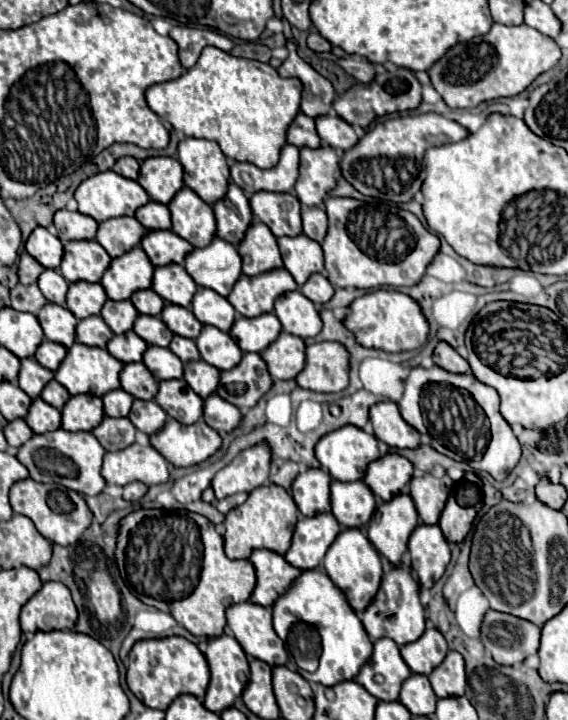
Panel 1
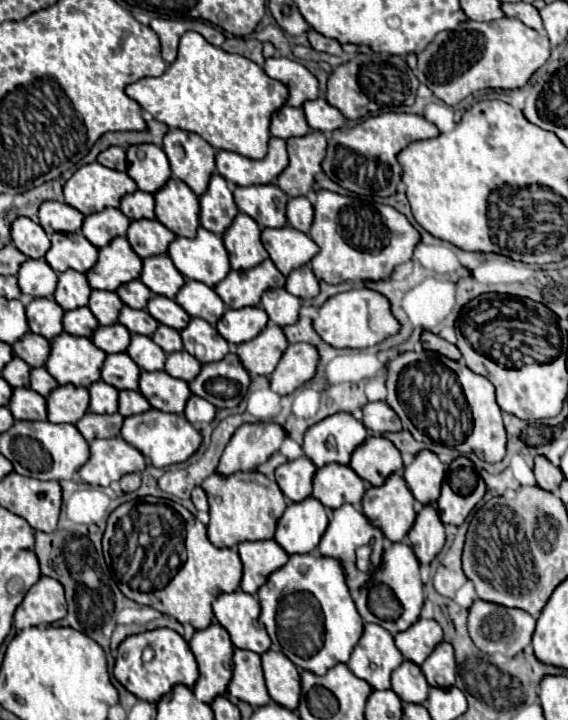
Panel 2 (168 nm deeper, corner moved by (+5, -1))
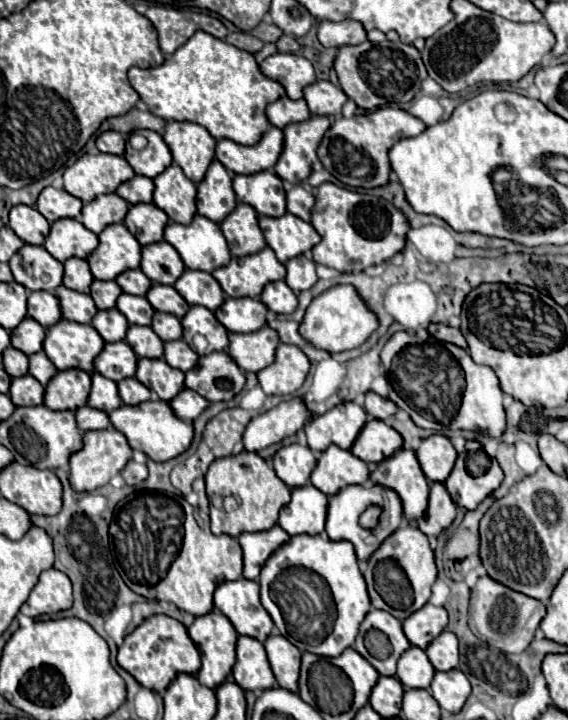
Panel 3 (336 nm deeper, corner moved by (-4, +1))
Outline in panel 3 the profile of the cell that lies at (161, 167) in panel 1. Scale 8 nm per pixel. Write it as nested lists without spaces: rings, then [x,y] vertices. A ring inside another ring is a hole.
[[[139,130],[139,132],[149,140],[149,144],[143,150],[133,150],[127,144],[123,156],[131,164],[135,174],[141,174],[141,176],[147,176],[147,178],[155,178],[157,174],[161,174],[173,162],[171,150],[163,142],[161,134],[157,134],[153,130]]]

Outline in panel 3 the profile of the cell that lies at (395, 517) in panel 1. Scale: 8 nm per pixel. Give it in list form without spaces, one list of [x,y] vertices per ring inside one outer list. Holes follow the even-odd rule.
[[[399,448],[389,458],[377,462],[377,468],[371,472],[371,482],[387,486],[401,496],[407,520],[421,518],[425,514],[429,480],[425,478],[413,450]]]

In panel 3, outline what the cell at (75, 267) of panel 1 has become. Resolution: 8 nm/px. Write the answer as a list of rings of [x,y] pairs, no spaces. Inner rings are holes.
[[[63,218],[51,224],[43,248],[51,252],[51,256],[55,256],[59,262],[65,262],[71,256],[87,258],[95,250],[95,244],[99,244],[97,234],[87,230],[79,220]]]

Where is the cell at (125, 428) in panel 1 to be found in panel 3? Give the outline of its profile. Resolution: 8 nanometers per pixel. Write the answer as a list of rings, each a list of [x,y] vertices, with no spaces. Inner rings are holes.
[[[81,406],[75,410],[75,418],[77,418],[77,426],[81,432],[87,430],[103,430],[109,428],[109,420],[107,414],[103,410],[91,408],[91,406]]]

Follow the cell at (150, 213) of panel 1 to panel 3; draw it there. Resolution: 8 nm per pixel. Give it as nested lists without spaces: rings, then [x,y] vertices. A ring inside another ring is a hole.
[[[133,176],[131,180],[123,182],[117,188],[117,194],[127,200],[129,204],[139,204],[139,202],[151,202],[153,196],[153,180],[147,176]]]

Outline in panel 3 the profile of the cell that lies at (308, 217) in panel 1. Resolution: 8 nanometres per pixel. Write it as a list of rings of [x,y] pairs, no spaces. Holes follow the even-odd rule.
[[[295,184],[291,190],[287,190],[287,210],[301,220],[311,220],[311,208],[315,204],[315,198],[309,188],[303,184]]]

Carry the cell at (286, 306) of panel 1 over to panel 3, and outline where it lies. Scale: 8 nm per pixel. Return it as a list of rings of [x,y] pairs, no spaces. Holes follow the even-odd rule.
[[[277,280],[277,282],[269,282],[259,300],[273,312],[277,314],[291,314],[295,308],[297,308],[297,296],[295,292],[283,282],[283,280]]]

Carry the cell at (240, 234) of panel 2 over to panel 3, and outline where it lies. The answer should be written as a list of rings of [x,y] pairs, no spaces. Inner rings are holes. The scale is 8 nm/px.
[[[239,202],[235,210],[221,220],[219,228],[233,256],[247,256],[265,248],[265,238],[257,224],[257,212],[249,204]]]

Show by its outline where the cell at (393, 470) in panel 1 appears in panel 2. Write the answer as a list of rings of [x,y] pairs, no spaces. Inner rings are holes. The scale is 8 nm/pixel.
[[[370,436],[358,450],[354,450],[350,468],[368,484],[382,486],[394,472],[402,472],[400,450],[382,436]]]

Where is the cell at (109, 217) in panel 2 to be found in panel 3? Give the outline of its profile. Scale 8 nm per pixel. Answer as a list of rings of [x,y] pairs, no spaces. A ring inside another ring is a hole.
[[[101,194],[91,202],[83,204],[81,210],[81,224],[91,232],[99,234],[107,224],[123,222],[129,204],[117,194]]]

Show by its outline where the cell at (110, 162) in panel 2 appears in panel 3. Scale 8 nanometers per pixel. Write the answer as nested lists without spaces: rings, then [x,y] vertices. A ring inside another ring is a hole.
[[[107,130],[107,132],[103,132],[103,134],[97,136],[95,144],[97,144],[97,148],[101,152],[121,156],[123,154],[123,148],[125,148],[125,136],[119,134],[119,132],[115,132],[115,130]]]

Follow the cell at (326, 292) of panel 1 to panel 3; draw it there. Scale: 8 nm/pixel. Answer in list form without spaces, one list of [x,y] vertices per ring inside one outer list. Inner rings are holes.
[[[311,252],[299,254],[299,256],[291,258],[291,260],[287,260],[285,270],[287,270],[285,282],[287,282],[287,286],[289,286],[293,292],[307,290],[307,288],[311,288],[311,286],[315,284],[315,280],[317,280],[315,262],[313,262],[313,258],[311,258]]]

